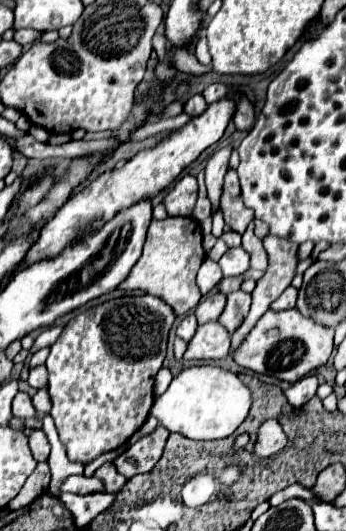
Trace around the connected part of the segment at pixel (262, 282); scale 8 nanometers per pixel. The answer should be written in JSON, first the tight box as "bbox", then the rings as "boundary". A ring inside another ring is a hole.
{"bbox":[231,235,297,349],"boundary":[[[267,235],[263,239],[263,245],[269,255],[269,267],[267,267],[265,275],[257,281],[249,315],[245,317],[243,325],[231,335],[233,349],[239,349],[239,345],[251,333],[255,323],[263,317],[263,313],[267,313],[271,303],[291,285],[291,281],[295,277],[297,245],[291,245],[289,241],[283,241],[283,239],[271,237],[271,235]]]}

